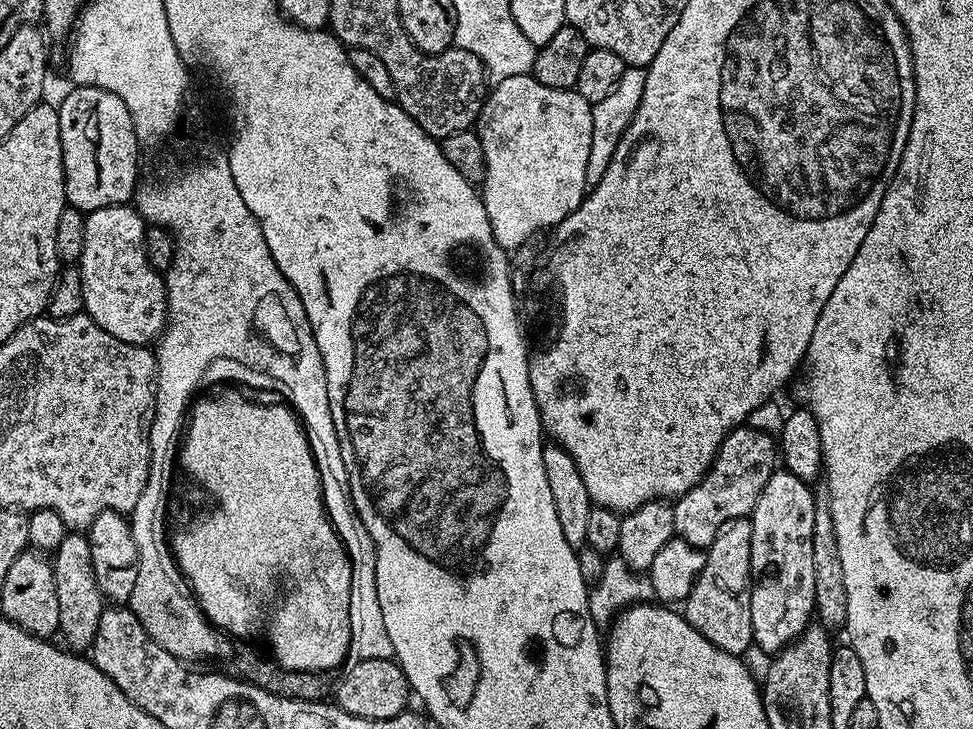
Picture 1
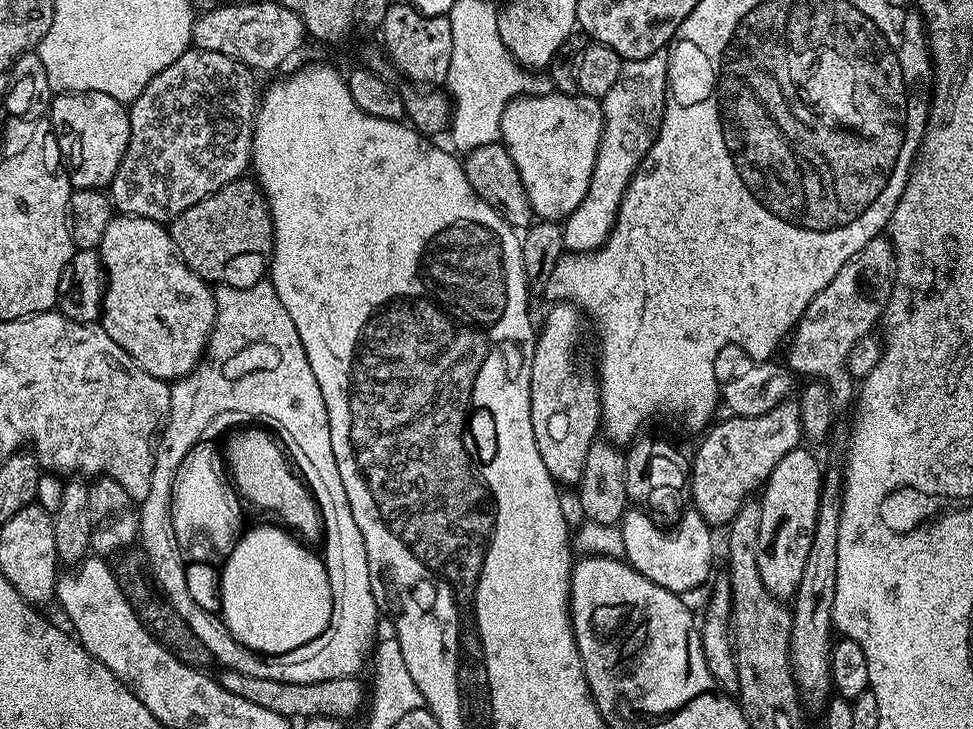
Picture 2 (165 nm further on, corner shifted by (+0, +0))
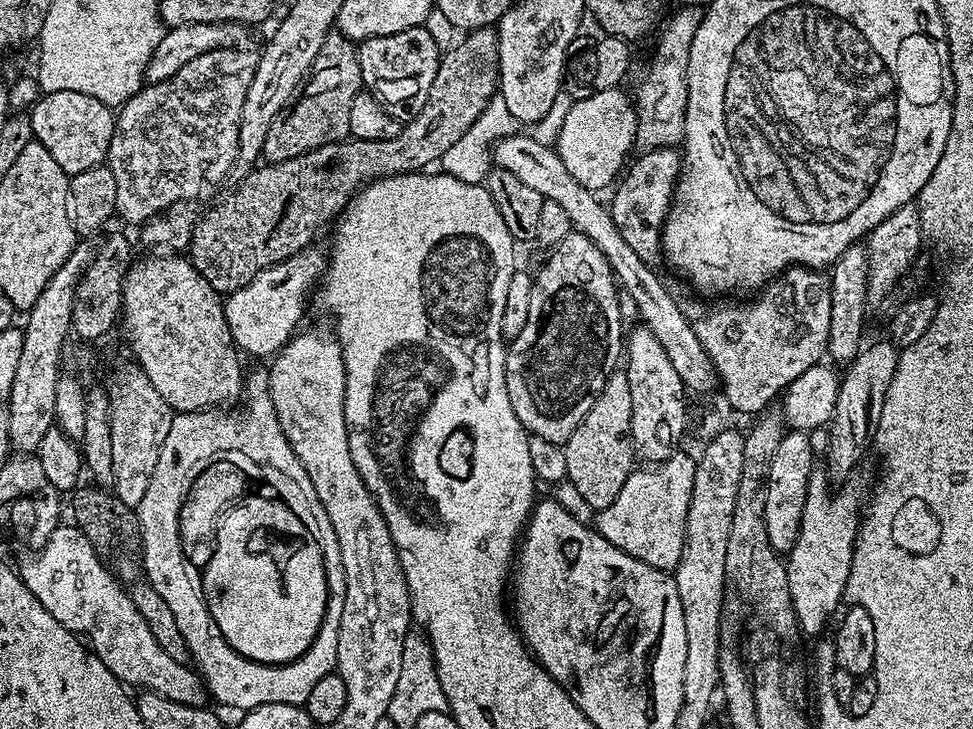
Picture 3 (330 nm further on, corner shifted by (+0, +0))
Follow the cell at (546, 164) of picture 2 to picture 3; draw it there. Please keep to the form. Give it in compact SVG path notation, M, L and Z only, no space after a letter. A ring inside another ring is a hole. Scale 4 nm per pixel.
M623 87L593 91L590 98L571 101L554 141L563 165L578 183L591 190L604 188L621 175L629 159L628 151L633 151L636 143L636 105L633 97L624 91Z

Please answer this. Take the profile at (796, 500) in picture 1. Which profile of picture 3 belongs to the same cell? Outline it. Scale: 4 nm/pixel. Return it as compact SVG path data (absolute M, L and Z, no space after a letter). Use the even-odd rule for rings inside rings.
M788 430L785 431L782 442L778 442L766 490L766 535L769 536L770 546L775 552L787 554L798 542L803 507L806 506L806 490L810 486L810 478L814 471L812 455L814 449L809 433Z

